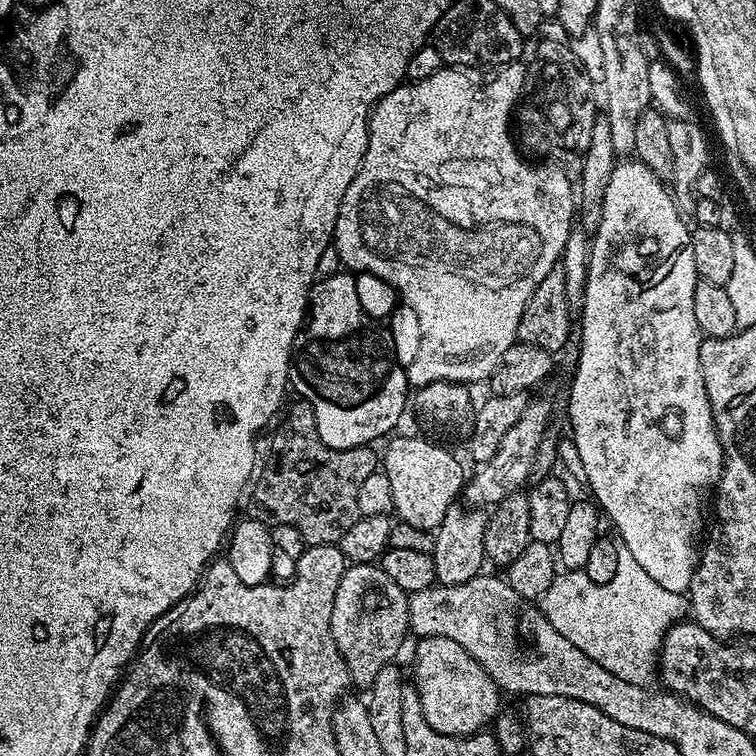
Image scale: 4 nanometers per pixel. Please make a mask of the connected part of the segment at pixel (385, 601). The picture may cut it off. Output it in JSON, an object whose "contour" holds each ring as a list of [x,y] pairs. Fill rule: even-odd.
{"contour":[[[375,563],[352,564],[345,567],[342,582],[338,582],[338,594],[334,594],[334,610],[330,618],[330,626],[334,634],[334,642],[342,654],[348,667],[351,683],[363,690],[371,689],[374,678],[378,678],[378,670],[382,666],[393,663],[397,659],[400,647],[404,644],[404,635],[409,635],[408,627],[408,598],[409,593],[401,590],[394,578],[386,574]]]}

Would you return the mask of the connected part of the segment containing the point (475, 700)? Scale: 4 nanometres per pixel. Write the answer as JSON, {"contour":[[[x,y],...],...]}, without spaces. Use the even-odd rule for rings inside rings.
{"contour":[[[425,636],[415,643],[416,661],[412,664],[412,672],[416,675],[414,687],[426,722],[447,736],[472,736],[475,732],[485,731],[501,711],[502,692],[490,674],[486,674],[480,663],[470,658],[458,642],[450,642],[450,638]]]}

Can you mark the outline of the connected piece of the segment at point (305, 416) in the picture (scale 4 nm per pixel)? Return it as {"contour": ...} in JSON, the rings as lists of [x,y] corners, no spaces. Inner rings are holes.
{"contour":[[[297,399],[296,404],[289,403],[283,413],[284,421],[276,428],[272,441],[268,444],[268,453],[263,453],[258,467],[246,489],[247,515],[253,520],[261,520],[263,524],[275,526],[285,524],[294,526],[302,534],[305,545],[335,544],[360,520],[358,510],[358,490],[366,477],[378,468],[378,456],[368,446],[359,448],[331,448],[322,442],[318,434],[318,422],[314,418],[314,410],[307,400]]]}

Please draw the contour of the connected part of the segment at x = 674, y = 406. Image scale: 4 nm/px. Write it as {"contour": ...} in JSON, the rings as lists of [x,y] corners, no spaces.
{"contour":[[[624,158],[617,163],[616,168],[610,174],[610,182],[606,186],[606,194],[602,198],[602,218],[598,222],[594,235],[590,240],[590,251],[588,254],[588,278],[585,280],[584,298],[582,303],[582,332],[580,334],[580,362],[576,366],[576,374],[572,378],[572,390],[568,394],[568,420],[572,423],[572,440],[576,443],[576,456],[580,459],[580,464],[584,467],[584,476],[588,479],[588,484],[592,487],[591,495],[594,497],[595,503],[602,509],[603,515],[612,519],[612,524],[616,527],[615,535],[618,537],[619,543],[626,549],[627,555],[632,556],[638,566],[642,566],[642,570],[646,570],[646,574],[650,574],[650,578],[654,578],[654,582],[658,582],[658,586],[663,586],[665,590],[671,592],[687,593],[690,582],[694,578],[694,570],[698,559],[698,544],[696,548],[696,539],[700,536],[700,527],[704,524],[704,507],[709,507],[710,501],[714,496],[714,489],[720,483],[723,467],[723,453],[720,451],[720,440],[716,437],[716,426],[712,423],[712,411],[710,410],[710,400],[706,394],[706,382],[702,378],[702,366],[700,365],[700,341],[702,333],[698,322],[694,318],[694,286],[698,279],[696,267],[694,266],[694,246],[692,245],[692,233],[689,225],[684,225],[685,217],[676,206],[673,199],[673,193],[666,187],[665,181],[661,177],[655,176],[650,169],[642,163],[639,158]]]}

